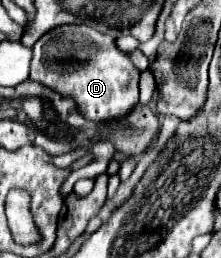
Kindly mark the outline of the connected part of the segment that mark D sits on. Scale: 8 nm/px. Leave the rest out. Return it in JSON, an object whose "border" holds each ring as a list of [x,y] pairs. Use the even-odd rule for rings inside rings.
{"border":[[[66,26],[66,30],[64,28],[54,30],[54,34],[56,32],[66,34],[66,40],[82,42],[82,46],[92,44],[96,48],[96,52],[88,60],[84,60],[84,66],[76,66],[72,70],[54,70],[54,68],[48,68],[44,64],[44,56],[40,52],[34,52],[34,56],[38,56],[38,58],[34,58],[36,64],[32,66],[28,78],[32,82],[48,86],[50,90],[54,90],[56,94],[60,94],[64,98],[74,100],[76,110],[86,120],[92,120],[96,124],[106,124],[106,122],[124,118],[138,104],[138,78],[140,78],[140,72],[132,66],[130,58],[114,46],[112,36],[102,34],[98,30],[96,32],[90,32],[90,30],[92,28],[88,28],[88,26]]]}

